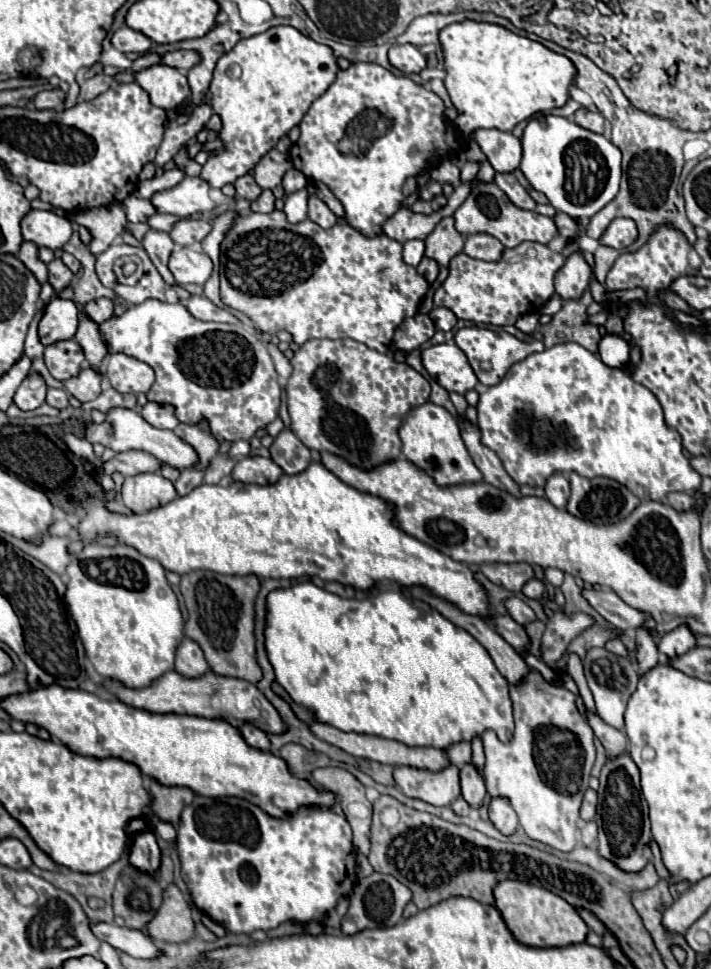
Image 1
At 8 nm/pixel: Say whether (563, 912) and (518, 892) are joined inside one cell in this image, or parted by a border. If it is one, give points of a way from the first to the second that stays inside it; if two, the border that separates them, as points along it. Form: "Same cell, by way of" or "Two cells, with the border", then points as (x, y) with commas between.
Same cell, by way of (556, 915)

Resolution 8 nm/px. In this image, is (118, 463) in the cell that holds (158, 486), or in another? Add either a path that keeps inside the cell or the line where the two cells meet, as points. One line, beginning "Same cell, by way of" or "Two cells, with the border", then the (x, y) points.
Two cells, with the border (122, 478), (133, 475), (140, 475), (141, 473), (159, 472)

